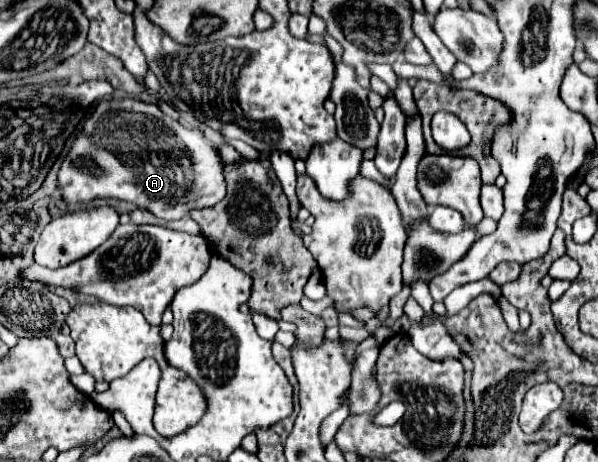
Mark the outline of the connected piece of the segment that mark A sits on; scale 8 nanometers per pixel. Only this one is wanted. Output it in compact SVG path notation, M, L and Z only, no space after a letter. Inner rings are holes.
M110 98L100 100L94 106L92 116L84 120L82 130L74 138L70 152L60 164L58 186L66 204L88 204L94 200L114 198L132 202L138 208L146 208L160 218L172 220L186 216L192 208L218 204L226 194L222 170L224 164L218 158L216 146L204 140L198 130L186 130L180 122L162 114L160 108L152 102L144 102L138 98Z

